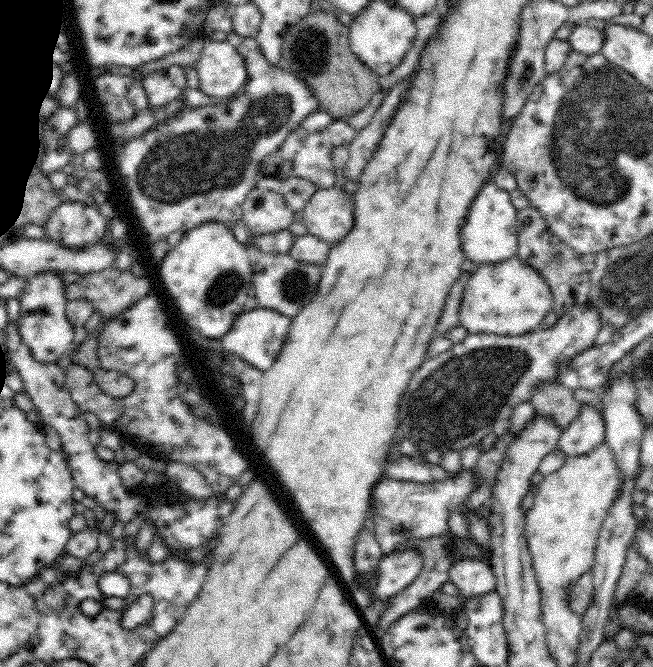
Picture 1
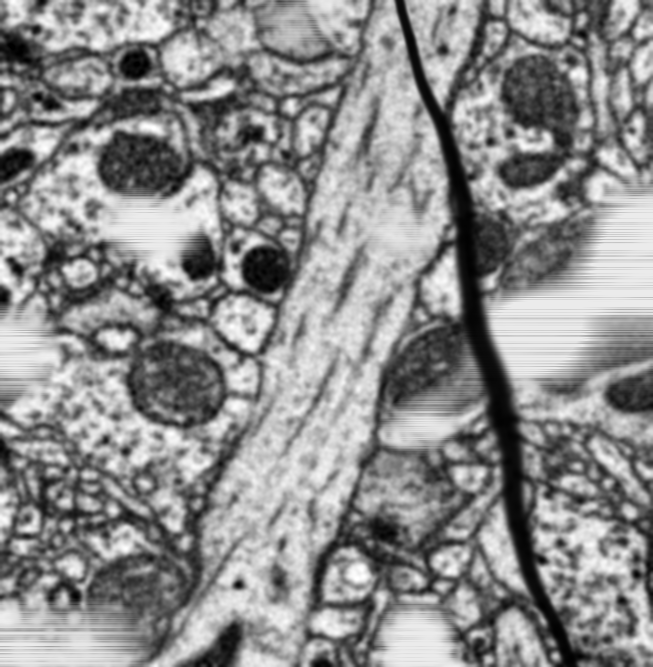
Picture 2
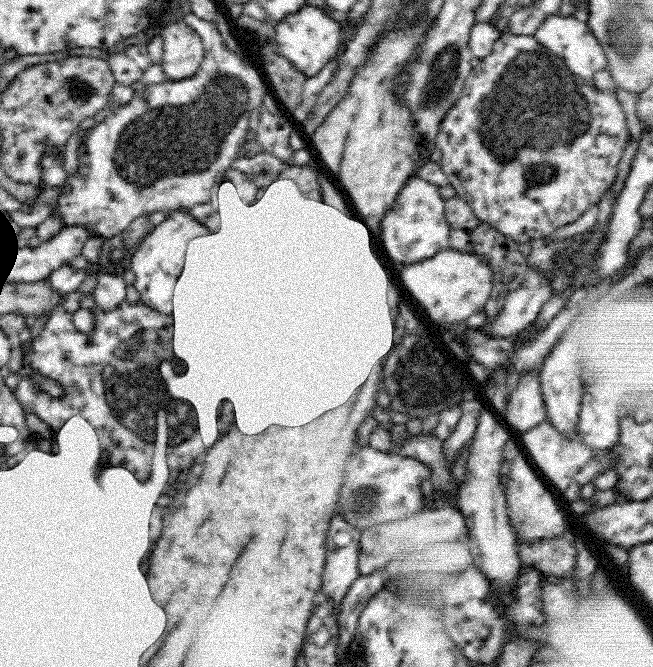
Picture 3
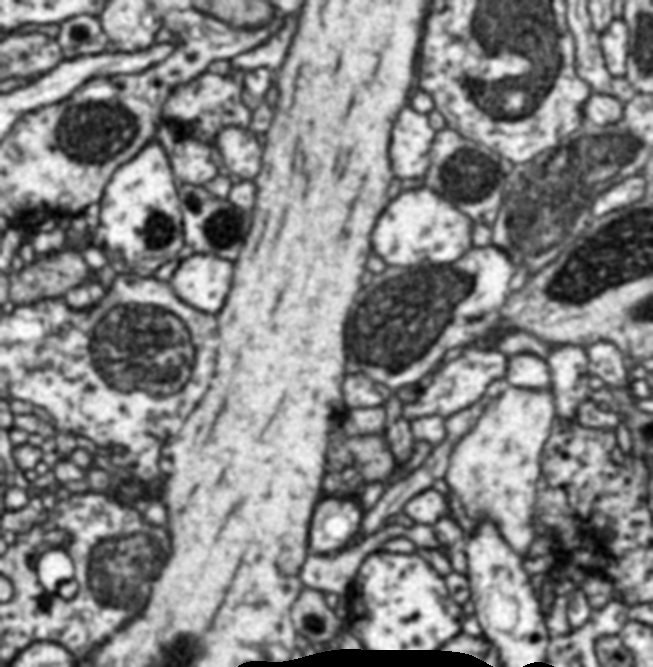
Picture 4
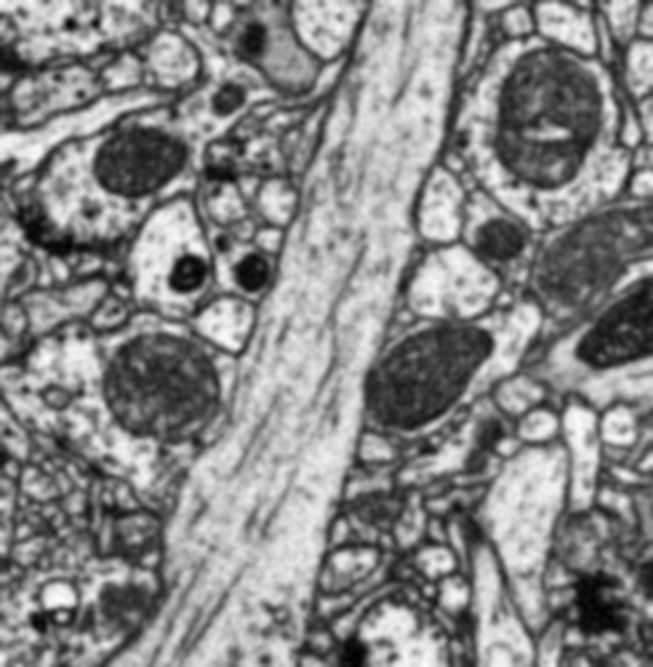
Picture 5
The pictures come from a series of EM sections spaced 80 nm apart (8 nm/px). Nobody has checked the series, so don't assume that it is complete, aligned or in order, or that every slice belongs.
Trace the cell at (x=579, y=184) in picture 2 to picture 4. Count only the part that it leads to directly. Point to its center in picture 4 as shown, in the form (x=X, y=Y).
(x=601, y=110)

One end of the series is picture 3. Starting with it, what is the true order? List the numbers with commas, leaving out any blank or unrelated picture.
3, 1, 5, 4, 2

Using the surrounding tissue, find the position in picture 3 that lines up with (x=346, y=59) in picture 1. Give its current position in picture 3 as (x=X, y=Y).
(x=275, y=57)

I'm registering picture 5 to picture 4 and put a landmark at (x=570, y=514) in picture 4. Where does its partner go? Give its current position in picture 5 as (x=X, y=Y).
(x=576, y=583)

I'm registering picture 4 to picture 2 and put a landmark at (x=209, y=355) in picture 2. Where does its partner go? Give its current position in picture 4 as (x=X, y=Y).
(x=173, y=319)

